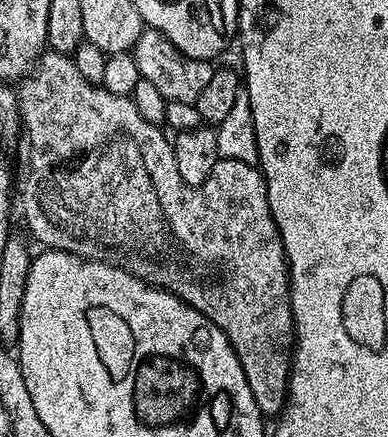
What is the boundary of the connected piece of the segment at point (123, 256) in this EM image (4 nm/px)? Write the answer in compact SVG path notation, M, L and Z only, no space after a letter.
M48 50L40 54L35 70L22 80L17 91L19 112L23 118L25 140L31 146L31 159L35 162L35 192L23 199L23 213L27 217L27 227L37 242L43 243L44 248L53 251L68 251L80 255L83 259L91 259L94 263L112 263L136 275L153 287L173 293L181 301L185 301L193 309L197 309L213 325L217 325L227 334L227 340L241 361L241 369L249 381L249 389L253 389L253 401L257 401L259 411L265 417L271 417L284 410L289 399L289 384L291 381L291 361L293 348L297 342L297 324L291 312L291 285L289 282L289 264L283 248L283 238L275 224L273 213L269 209L267 183L263 180L263 172L258 166L245 161L229 161L220 159L213 165L213 173L209 173L209 181L200 187L190 187L181 181L181 173L177 173L177 165L171 148L172 140L162 135L156 124L145 121L141 113L137 113L137 105L125 95L114 95L105 90L102 85L85 81L81 73L77 73L74 58Z

